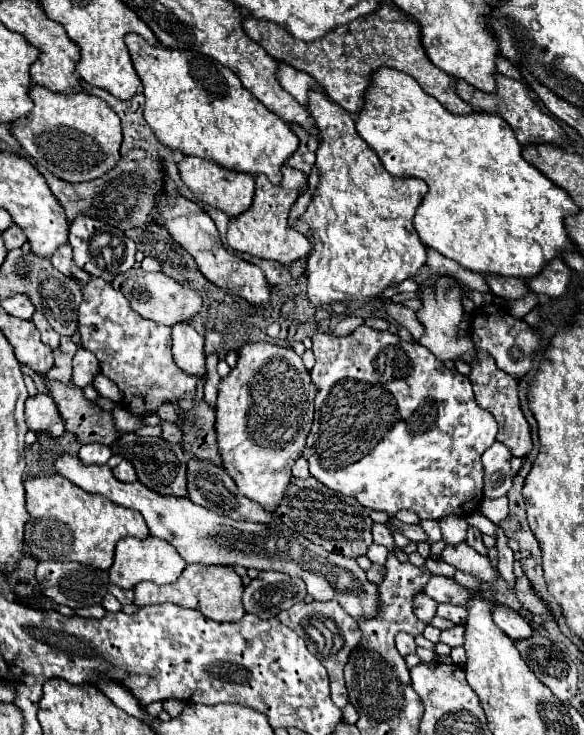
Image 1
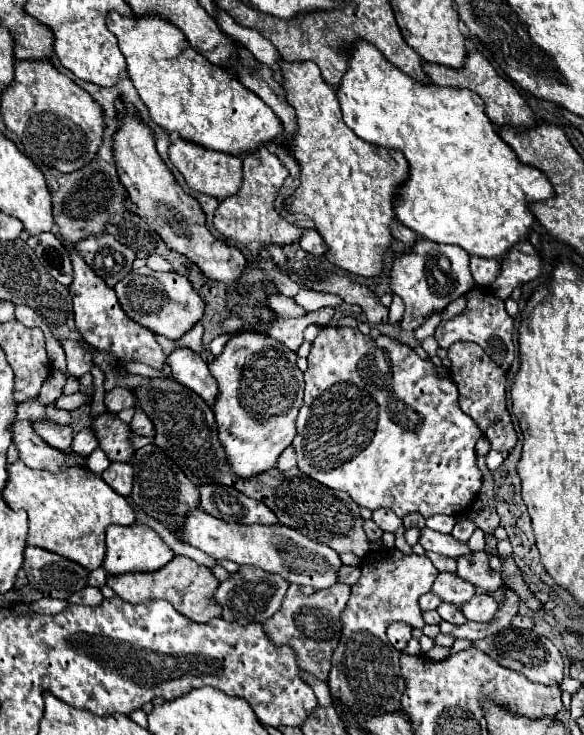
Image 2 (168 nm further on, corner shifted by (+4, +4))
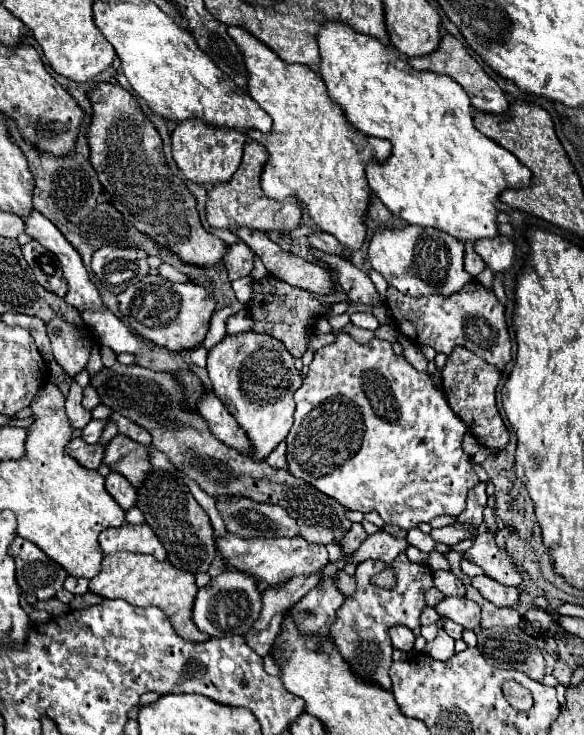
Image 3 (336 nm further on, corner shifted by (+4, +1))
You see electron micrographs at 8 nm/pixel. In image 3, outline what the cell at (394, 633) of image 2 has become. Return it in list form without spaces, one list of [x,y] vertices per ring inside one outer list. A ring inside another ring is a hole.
[[[394,625],[390,629],[390,639],[392,639],[392,645],[400,651],[412,651],[414,649],[414,633],[412,633],[412,629],[408,629],[404,625]]]

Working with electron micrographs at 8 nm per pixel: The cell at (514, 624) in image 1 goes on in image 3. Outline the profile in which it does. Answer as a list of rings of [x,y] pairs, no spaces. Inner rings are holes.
[[[446,597],[436,605],[436,611],[442,617],[460,623],[464,629],[480,629],[480,605],[466,597]]]

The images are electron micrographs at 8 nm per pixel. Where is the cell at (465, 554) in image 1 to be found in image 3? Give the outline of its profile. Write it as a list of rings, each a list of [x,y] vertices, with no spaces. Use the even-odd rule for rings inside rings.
[[[478,575],[472,577],[472,585],[480,591],[480,595],[488,601],[492,601],[498,607],[510,607],[516,605],[520,589],[518,587],[504,587],[502,583],[486,577],[486,575]]]

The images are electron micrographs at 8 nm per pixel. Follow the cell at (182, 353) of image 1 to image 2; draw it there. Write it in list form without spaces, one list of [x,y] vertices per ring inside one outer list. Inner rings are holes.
[[[178,348],[168,356],[172,368],[172,378],[196,392],[208,406],[214,406],[218,396],[218,386],[208,370],[208,364],[190,348]]]

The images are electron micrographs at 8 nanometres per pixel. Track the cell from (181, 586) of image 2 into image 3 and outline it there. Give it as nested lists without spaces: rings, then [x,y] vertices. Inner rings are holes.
[[[114,553],[104,555],[102,571],[90,581],[90,591],[108,599],[124,599],[130,605],[160,607],[172,621],[176,633],[188,641],[206,641],[206,633],[202,633],[192,621],[194,597],[198,593],[196,575],[182,573],[182,569],[174,569],[168,561],[160,563],[154,557],[134,555],[134,553]]]

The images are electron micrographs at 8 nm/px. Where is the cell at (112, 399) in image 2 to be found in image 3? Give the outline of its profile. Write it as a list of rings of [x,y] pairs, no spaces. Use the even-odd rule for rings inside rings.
[[[88,385],[88,387],[84,389],[82,405],[84,405],[88,411],[92,411],[94,407],[98,407],[98,405],[100,405],[100,395],[98,395],[98,391],[96,391],[92,385]]]

